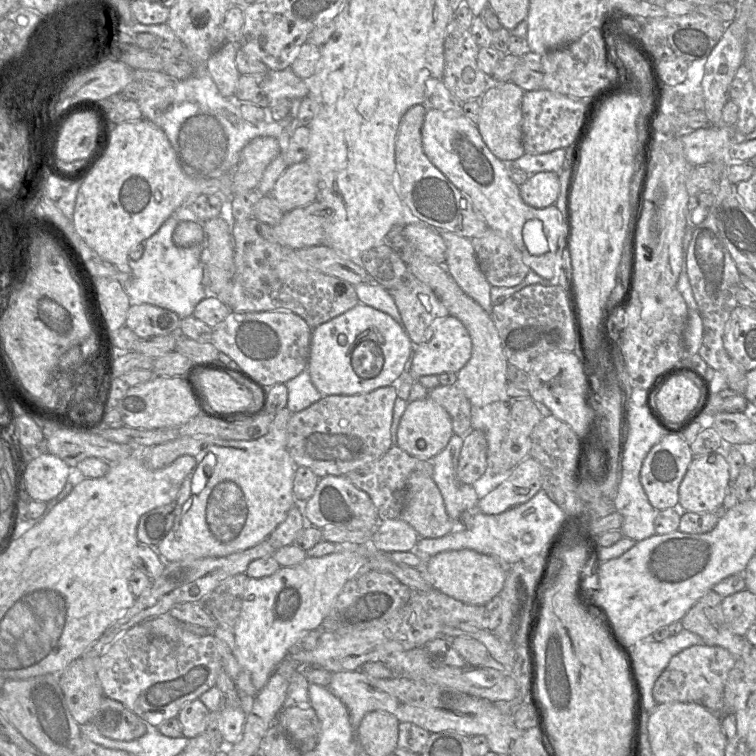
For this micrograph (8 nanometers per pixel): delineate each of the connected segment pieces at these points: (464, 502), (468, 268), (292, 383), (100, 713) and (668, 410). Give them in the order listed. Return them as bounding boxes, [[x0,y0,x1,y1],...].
[[431,434,478,522],[437,230,492,314],[286,368,324,413],[91,696,149,741],[656,377,701,425]]

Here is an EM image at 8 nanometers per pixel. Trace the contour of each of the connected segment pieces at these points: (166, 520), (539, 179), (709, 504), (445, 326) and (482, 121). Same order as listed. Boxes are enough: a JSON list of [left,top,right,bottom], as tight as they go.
[[137,503,175,546],[519,172,560,208],[679,451,729,512],[411,315,472,380],[476,81,526,165]]

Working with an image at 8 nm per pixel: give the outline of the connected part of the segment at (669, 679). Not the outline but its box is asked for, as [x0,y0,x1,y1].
[653,645,735,704]

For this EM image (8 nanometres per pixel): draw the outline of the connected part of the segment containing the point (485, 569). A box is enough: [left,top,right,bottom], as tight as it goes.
[425,549,506,605]

